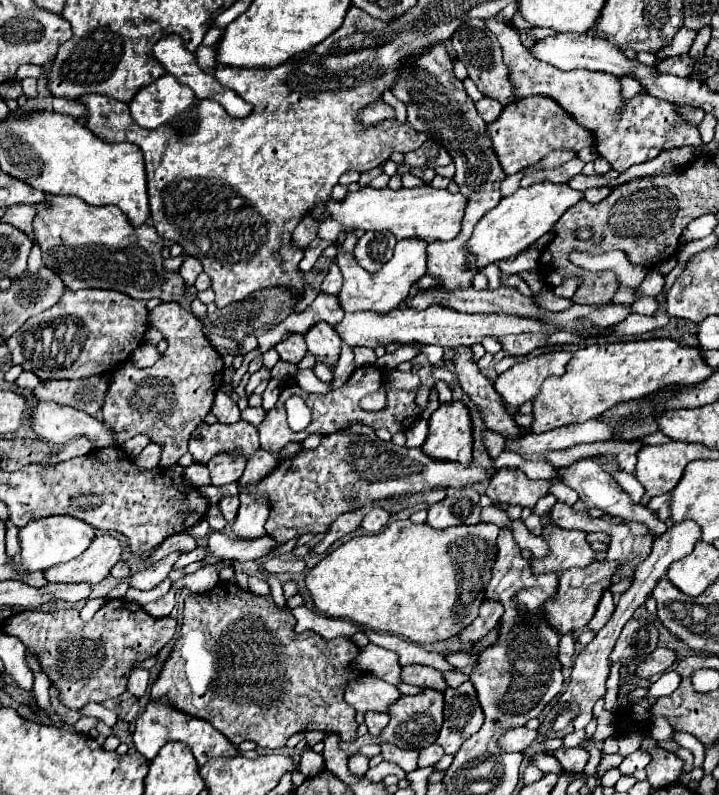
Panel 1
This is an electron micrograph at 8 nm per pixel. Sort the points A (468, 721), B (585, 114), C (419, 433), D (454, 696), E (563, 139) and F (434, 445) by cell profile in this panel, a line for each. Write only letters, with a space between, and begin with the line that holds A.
A D
B
C
E
F

